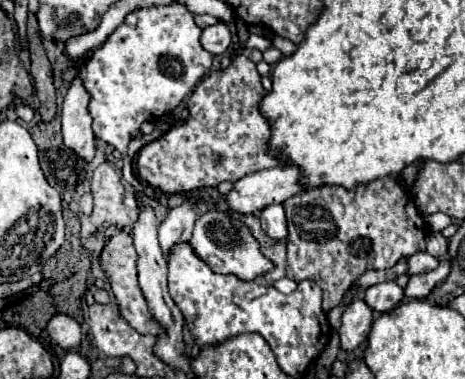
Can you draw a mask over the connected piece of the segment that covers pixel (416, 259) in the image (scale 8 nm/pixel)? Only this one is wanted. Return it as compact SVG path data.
M416 253L416 255L408 257L408 271L406 273L410 277L412 275L424 275L424 273L436 269L436 267L438 267L438 259L436 257L432 257L428 253Z

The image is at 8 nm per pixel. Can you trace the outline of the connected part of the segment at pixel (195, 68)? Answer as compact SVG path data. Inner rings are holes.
M174 1L174 3L170 3L170 5L152 5L152 7L138 7L136 11L132 11L132 13L128 13L126 15L126 19L124 19L124 23L100 45L100 47L96 47L96 49L92 49L90 53L88 53L88 57L82 61L82 65L80 67L76 67L74 65L74 61L72 61L72 65L68 65L66 69L62 69L62 73L60 73L60 77L62 77L62 81L66 83L66 85L70 85L74 79L80 79L82 81L82 85L84 85L84 89L88 91L88 95L90 95L90 103L88 103L88 111L90 111L90 117L94 119L94 135L96 135L96 139L100 139L100 141L104 141L104 143L108 143L108 145L112 145L114 149L118 149L121 153L121 158L123 160L123 168L122 173L123 177L126 181L130 183L133 187L136 194L142 198L145 195L144 185L140 182L138 178L135 177L133 171L133 158L128 156L128 143L132 141L132 139L140 139L142 137L142 133L140 133L140 125L144 123L144 121L156 121L156 119L160 119L162 115L166 115L166 113L172 113L178 105L180 105L180 101L198 85L198 81L210 71L210 67L212 67L212 55L208 53L208 51L204 51L202 49L202 45L200 45L200 33L202 33L202 29L194 23L194 19L192 19L192 13L182 5L182 3L178 3L178 1Z

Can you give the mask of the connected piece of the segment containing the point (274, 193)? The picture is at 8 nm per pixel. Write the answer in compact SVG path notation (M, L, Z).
M292 165L250 173L238 179L226 193L226 207L240 215L254 215L268 205L284 203L288 197L302 193L298 179L300 171L292 169Z

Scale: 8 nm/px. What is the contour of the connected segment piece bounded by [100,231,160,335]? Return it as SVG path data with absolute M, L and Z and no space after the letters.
M120 231L120 233L114 233L106 245L104 245L104 251L100 255L100 263L102 263L102 269L106 271L106 275L110 277L110 283L112 283L112 291L116 295L116 301L118 301L118 309L120 309L120 315L138 331L138 333L150 333L150 335L158 335L160 333L160 327L156 325L156 321L152 321L150 313L148 313L148 307L146 307L146 301L140 293L140 287L138 287L138 281L136 281L136 251L134 251L134 245L132 245L132 237L126 233L126 231Z

